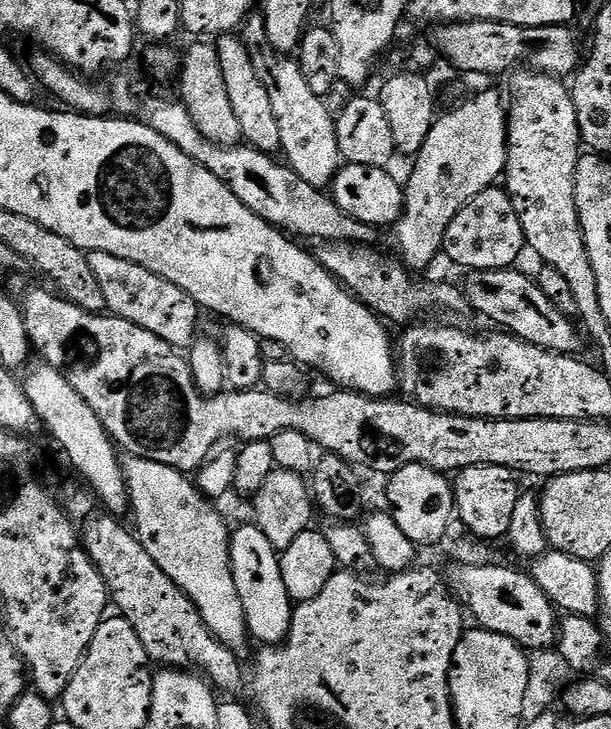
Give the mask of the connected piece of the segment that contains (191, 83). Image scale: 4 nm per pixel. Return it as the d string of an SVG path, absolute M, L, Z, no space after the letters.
M192 42L182 52L182 63L178 68L180 76L179 99L186 106L194 126L198 126L202 138L214 144L224 144L227 148L237 147L244 140L242 126L238 126L238 117L230 107L230 97L226 94L226 78L222 78L222 62L218 62L218 50L212 42Z

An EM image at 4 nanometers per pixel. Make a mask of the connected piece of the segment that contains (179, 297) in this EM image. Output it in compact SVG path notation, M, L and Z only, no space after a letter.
M89 252L87 257L90 270L94 270L94 278L98 278L104 307L111 315L134 322L134 326L142 326L142 330L150 330L150 334L162 338L162 342L177 350L192 347L198 338L199 332L196 331L200 328L202 309L190 294L186 294L186 290L182 290L182 286L166 282L166 278L146 270L146 266L126 262L126 258L114 258L114 254Z

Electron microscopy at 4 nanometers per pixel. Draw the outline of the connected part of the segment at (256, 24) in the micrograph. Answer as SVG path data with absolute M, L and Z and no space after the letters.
M249 15L242 25L242 39L248 46L254 70L258 70L258 78L262 78L266 86L266 94L270 94L270 107L274 109L274 122L278 122L283 159L289 168L295 170L298 178L310 182L310 186L315 188L327 189L342 167L334 112L324 105L327 104L325 97L310 90L306 78L302 78L299 63L291 55L278 53L274 46L270 46L263 15Z

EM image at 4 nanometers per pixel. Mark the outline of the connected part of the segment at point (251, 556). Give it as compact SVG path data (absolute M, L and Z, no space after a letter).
M248 522L232 532L230 562L234 574L234 586L238 586L238 598L242 598L242 610L246 614L246 626L253 641L261 640L264 646L279 646L288 637L294 602L282 582L280 553L270 546L270 538L262 534L255 523Z

